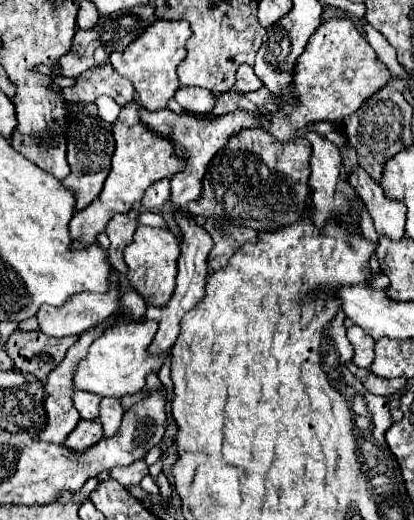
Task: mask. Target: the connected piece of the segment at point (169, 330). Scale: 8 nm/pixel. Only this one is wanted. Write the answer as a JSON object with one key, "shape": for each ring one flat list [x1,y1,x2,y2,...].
{"shape":[[177,213,177,221,181,225,183,231,183,239,181,239,181,257,179,257,179,271,177,271,177,287,175,293,171,297,171,301,165,307,147,307,145,317,147,319,155,319,159,321,159,331,149,347,149,353,163,353,169,351,171,345,175,343,177,335,179,335,179,321,181,317,191,311,205,295,205,277,207,277,207,253,211,249,211,239,207,237,207,233,203,233,203,229,195,223,191,223,191,219,185,219,183,215]]}

